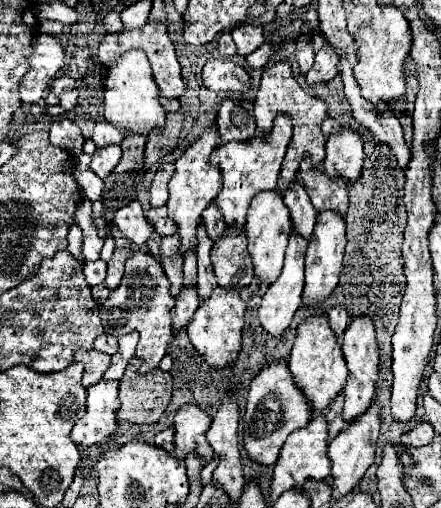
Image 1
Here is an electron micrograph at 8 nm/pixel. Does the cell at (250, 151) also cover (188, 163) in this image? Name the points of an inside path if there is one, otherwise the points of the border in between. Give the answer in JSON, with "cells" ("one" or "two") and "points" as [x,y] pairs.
{"cells":"two","points":[[215,202],[216,197],[221,191],[222,174],[220,169],[210,165],[209,158],[212,151],[215,151],[219,146]]}

